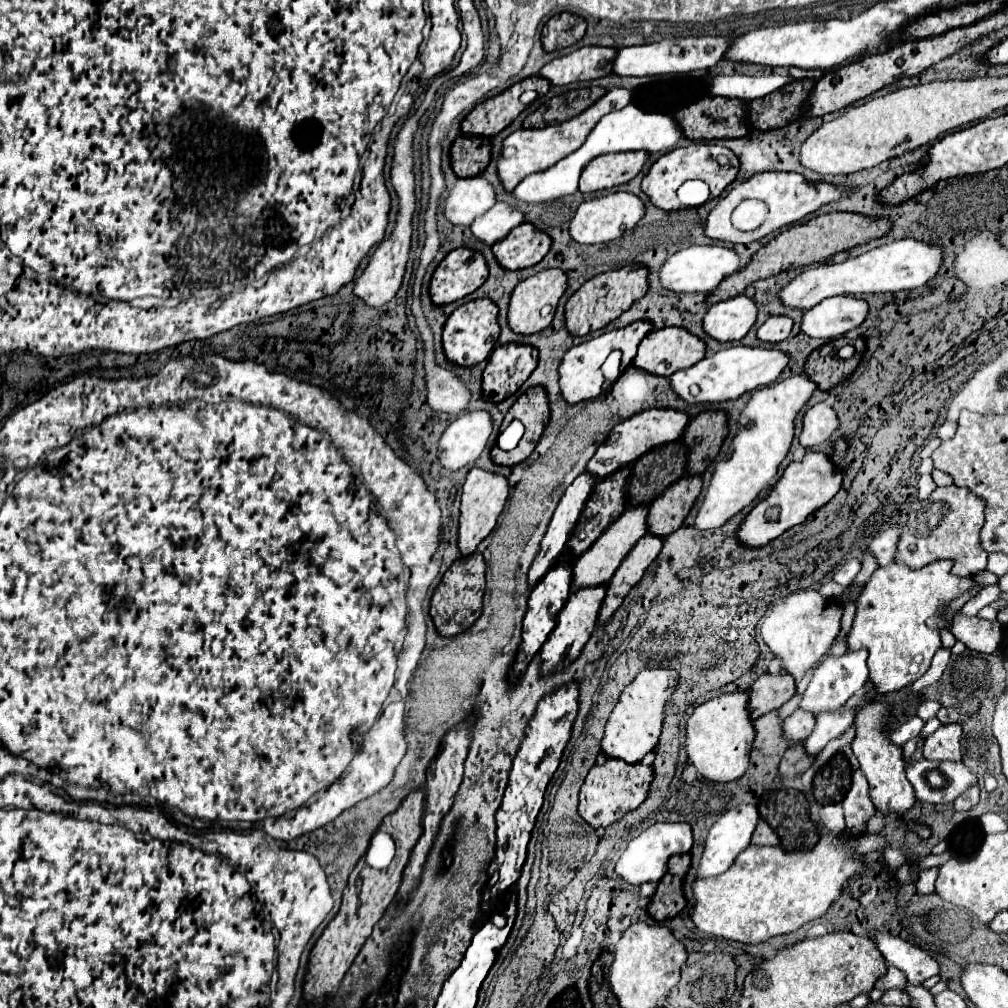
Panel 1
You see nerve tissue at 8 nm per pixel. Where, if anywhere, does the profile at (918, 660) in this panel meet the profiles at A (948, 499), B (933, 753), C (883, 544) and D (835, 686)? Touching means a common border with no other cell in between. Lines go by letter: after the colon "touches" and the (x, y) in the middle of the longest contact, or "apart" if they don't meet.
A: touches (931, 563)
B: apart
C: touches (886, 564)
D: touches (866, 661)

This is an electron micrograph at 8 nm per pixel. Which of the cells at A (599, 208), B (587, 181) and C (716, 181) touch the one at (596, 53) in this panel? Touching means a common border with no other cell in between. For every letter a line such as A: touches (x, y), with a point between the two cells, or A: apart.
A: apart
B: apart
C: apart

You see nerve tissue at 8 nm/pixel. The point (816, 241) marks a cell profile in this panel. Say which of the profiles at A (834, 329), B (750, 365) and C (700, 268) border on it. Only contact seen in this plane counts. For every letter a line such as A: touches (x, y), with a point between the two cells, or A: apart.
A: apart
B: apart
C: touches (724, 279)

